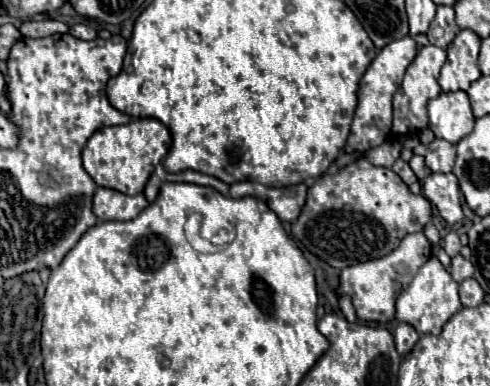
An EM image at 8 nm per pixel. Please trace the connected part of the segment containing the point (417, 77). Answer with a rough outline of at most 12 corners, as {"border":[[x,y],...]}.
{"border":[[426,45],[394,95],[392,135],[428,125],[446,51]]}

